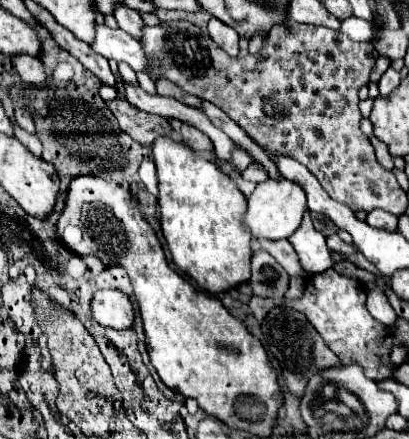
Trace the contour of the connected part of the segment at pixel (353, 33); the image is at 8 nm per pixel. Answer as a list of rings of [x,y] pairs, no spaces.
[[[349,17],[341,23],[341,33],[345,33],[351,41],[371,41],[377,33],[373,21],[363,21],[359,17]]]

